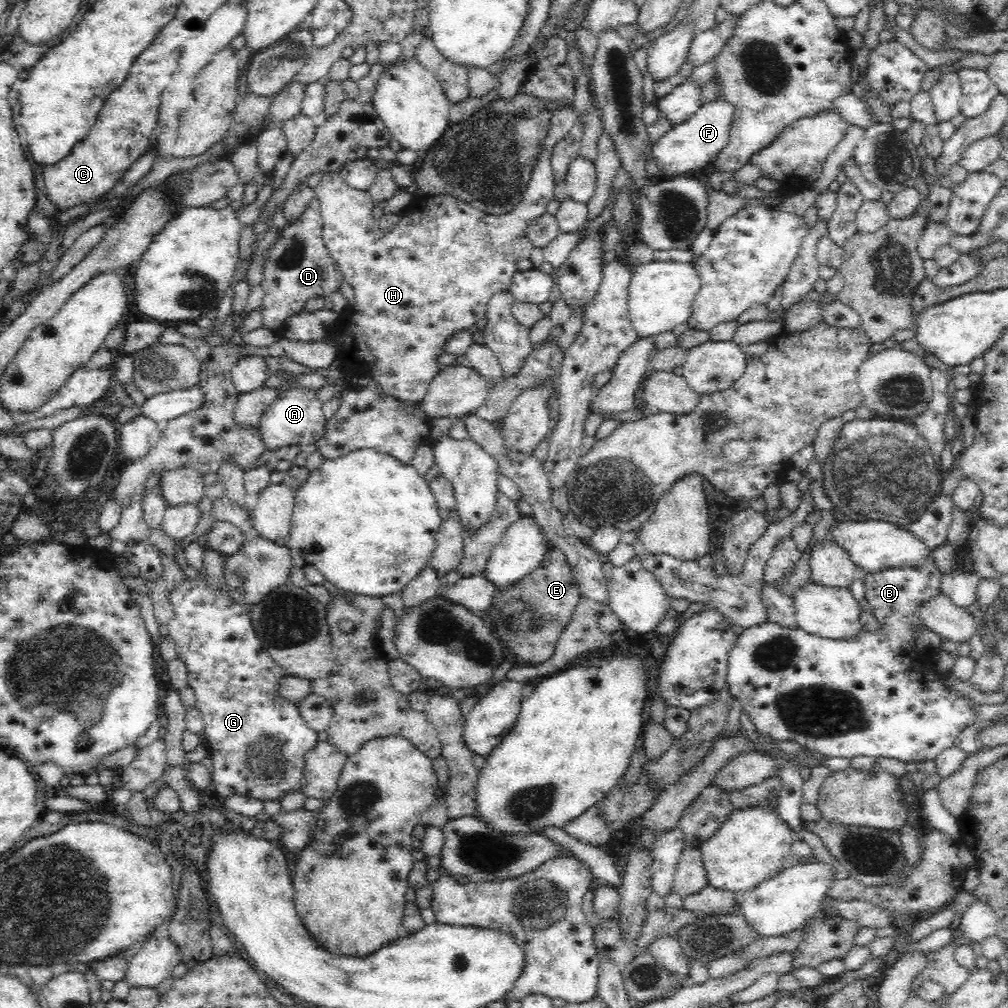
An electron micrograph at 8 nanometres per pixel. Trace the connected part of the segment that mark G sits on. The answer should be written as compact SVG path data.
M204 562L195 569L194 576L182 572L178 584L166 589L166 599L174 613L167 628L178 653L177 659L184 663L187 686L194 692L195 708L204 722L200 734L208 742L207 754L213 764L212 784L220 798L241 796L246 800L280 801L306 786L306 755L318 744L318 732L308 725L298 702L282 693L286 671L262 649L251 621L250 607L229 596L225 579L215 588Z

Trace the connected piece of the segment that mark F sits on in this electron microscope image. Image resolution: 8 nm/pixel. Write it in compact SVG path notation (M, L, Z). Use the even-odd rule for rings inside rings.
M721 96L716 100L706 102L694 116L686 122L680 123L674 130L670 130L657 143L657 146L652 148L654 158L662 165L662 173L679 176L697 174L698 170L702 169L730 144L737 114L738 110L733 101L726 96Z

